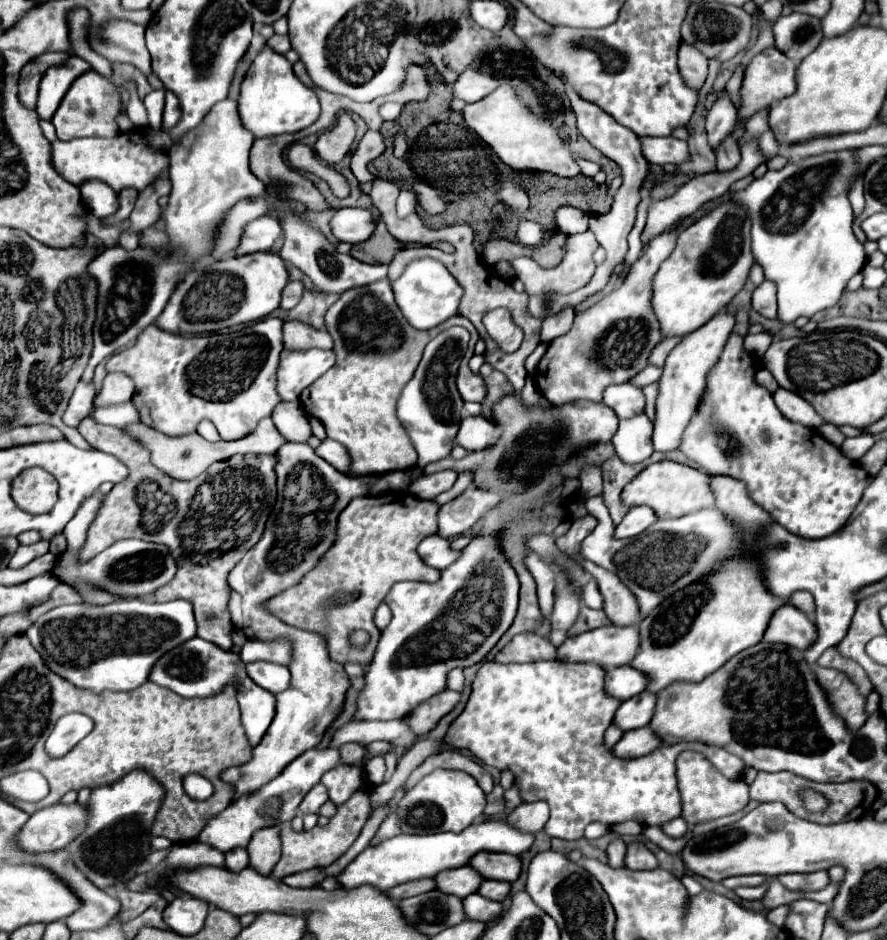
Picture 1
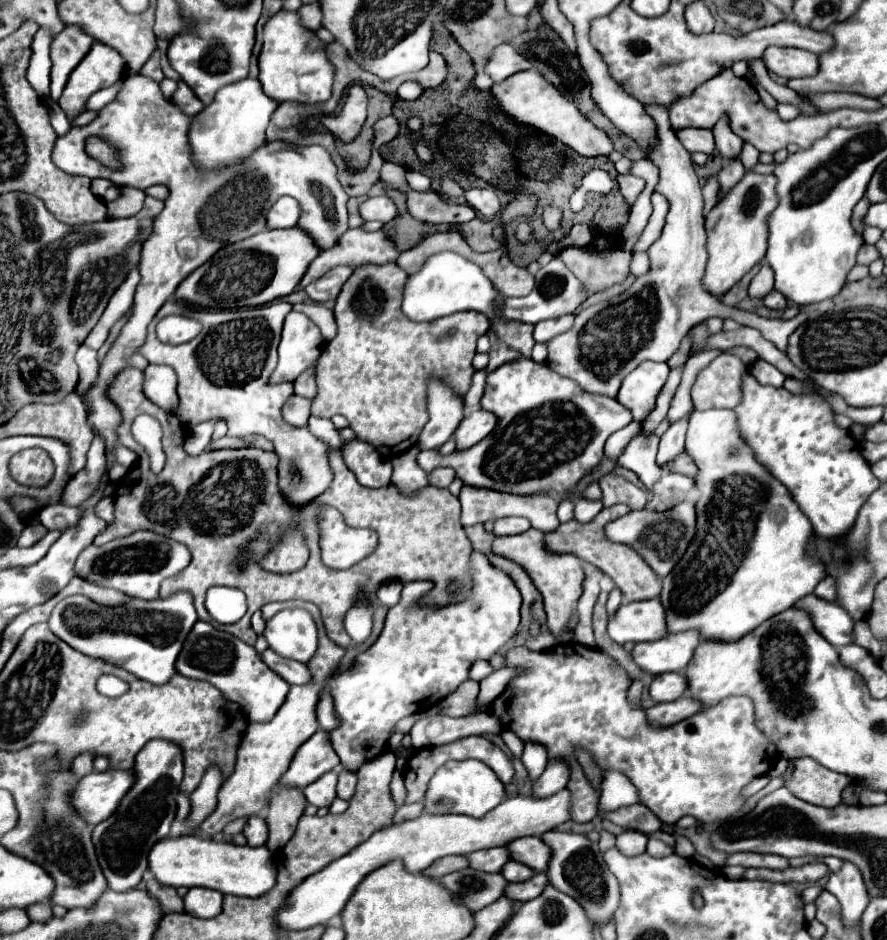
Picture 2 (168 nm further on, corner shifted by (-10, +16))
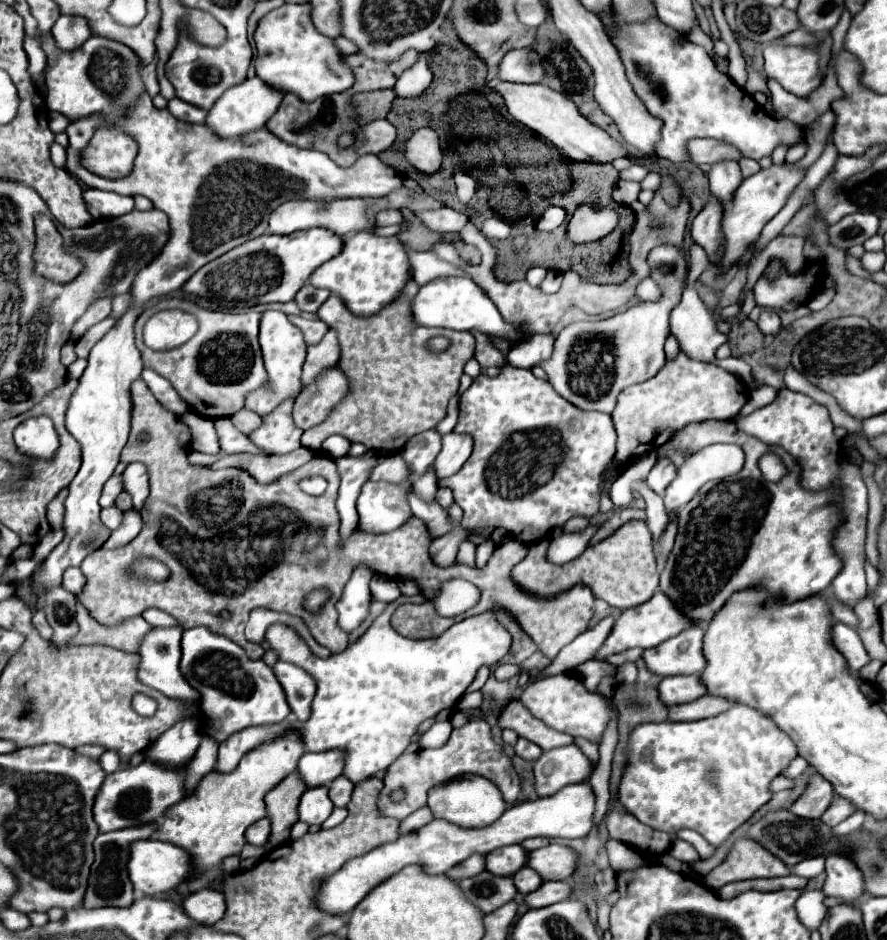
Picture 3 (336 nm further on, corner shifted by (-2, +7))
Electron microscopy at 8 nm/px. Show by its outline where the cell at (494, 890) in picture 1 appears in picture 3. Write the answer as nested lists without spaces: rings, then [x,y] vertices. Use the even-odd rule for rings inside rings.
[[[520,869],[520,871],[516,871],[514,875],[512,875],[512,881],[514,881],[514,885],[516,885],[516,889],[520,891],[520,893],[532,893],[532,891],[536,891],[540,885],[542,885],[542,879],[532,871],[532,869]]]

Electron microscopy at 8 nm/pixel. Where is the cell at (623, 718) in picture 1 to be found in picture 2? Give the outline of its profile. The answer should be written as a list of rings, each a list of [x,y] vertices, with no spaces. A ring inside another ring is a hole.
[[[666,672],[658,674],[650,686],[650,696],[654,702],[672,702],[680,698],[688,688],[686,676],[678,672]]]

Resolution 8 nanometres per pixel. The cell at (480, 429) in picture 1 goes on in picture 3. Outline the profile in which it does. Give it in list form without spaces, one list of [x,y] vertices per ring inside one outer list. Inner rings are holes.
[[[446,433],[442,437],[442,451],[438,453],[436,461],[434,461],[434,469],[438,477],[450,477],[452,473],[456,473],[456,469],[460,469],[470,453],[472,453],[472,437],[468,437],[468,433]]]

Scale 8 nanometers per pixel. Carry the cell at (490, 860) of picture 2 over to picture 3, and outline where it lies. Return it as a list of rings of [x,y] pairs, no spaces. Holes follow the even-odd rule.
[[[508,845],[486,855],[486,871],[492,871],[500,877],[508,877],[514,875],[524,865],[524,861],[526,851],[522,849],[522,845]]]

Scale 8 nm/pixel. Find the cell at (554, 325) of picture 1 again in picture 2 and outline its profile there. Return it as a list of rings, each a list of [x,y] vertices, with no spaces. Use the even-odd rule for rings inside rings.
[[[568,314],[568,316],[562,316],[562,318],[556,318],[556,320],[544,320],[540,324],[534,326],[534,340],[536,342],[550,342],[552,338],[556,338],[558,334],[566,332],[574,322],[574,316]]]

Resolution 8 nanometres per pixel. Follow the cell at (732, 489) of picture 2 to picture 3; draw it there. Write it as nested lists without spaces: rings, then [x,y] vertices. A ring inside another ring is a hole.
[[[702,421],[696,425],[686,425],[668,445],[676,447],[682,457],[690,457],[692,453],[698,453],[702,447],[708,447],[712,443],[734,443],[740,445],[746,453],[746,463],[740,473],[720,479],[720,481],[708,481],[700,487],[700,493],[684,505],[678,511],[678,535],[672,553],[668,555],[666,567],[660,573],[660,591],[664,591],[670,601],[680,607],[684,617],[688,617],[694,623],[708,623],[716,615],[720,607],[726,605],[726,601],[744,589],[762,589],[770,599],[772,607],[776,605],[788,605],[798,599],[806,599],[818,593],[824,593],[830,585],[830,581],[838,575],[842,563],[838,555],[832,549],[832,533],[840,525],[840,497],[836,491],[820,491],[810,493],[804,491],[798,485],[798,465],[796,461],[782,451],[780,447],[774,447],[774,453],[782,457],[786,475],[778,483],[764,481],[758,459],[768,453],[768,445],[760,443],[758,439],[742,433],[734,421]]]

